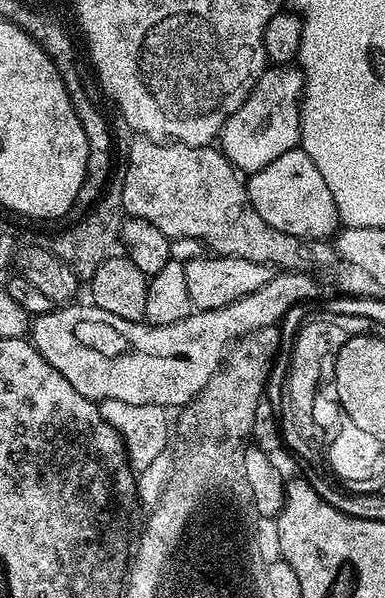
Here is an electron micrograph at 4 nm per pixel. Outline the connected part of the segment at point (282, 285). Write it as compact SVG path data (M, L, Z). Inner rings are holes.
M279 271L256 291L221 309L195 309L181 321L169 325L125 321L125 317L117 317L94 305L63 305L30 320L29 341L81 397L182 409L217 373L224 361L225 349L251 331L276 326L289 309L307 305L310 299L317 298L319 287L314 279L312 274L302 271Z

